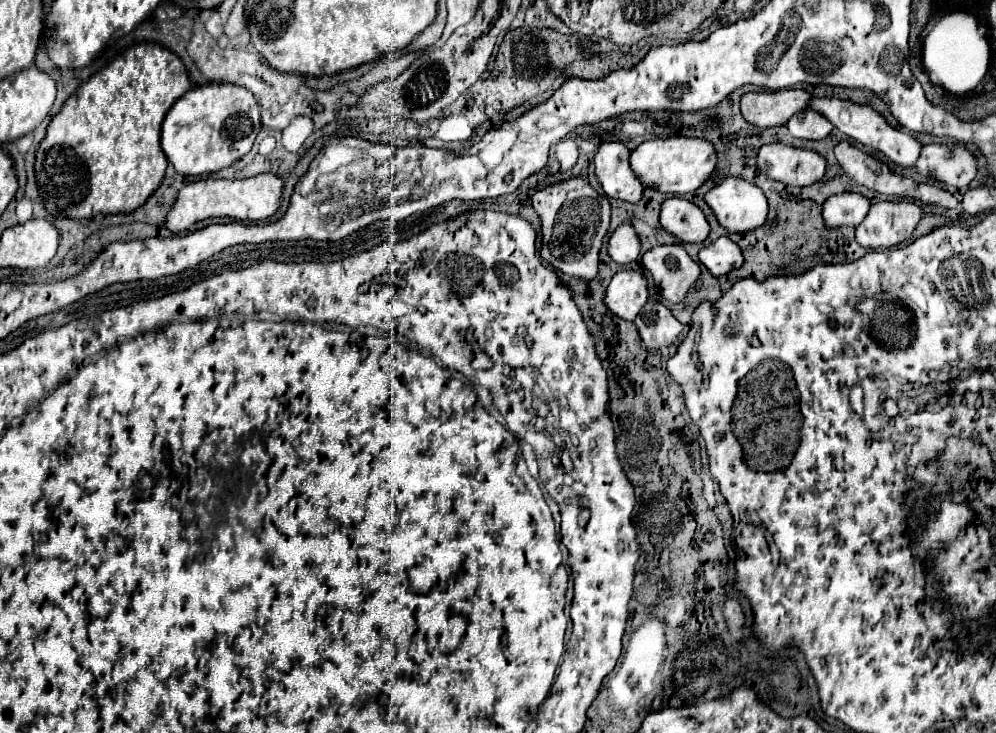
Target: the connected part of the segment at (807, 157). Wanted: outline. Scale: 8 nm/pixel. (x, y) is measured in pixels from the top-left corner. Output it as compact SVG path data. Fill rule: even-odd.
M782 143L762 145L756 155L756 165L768 179L794 187L808 187L820 181L826 169L826 161L818 153Z

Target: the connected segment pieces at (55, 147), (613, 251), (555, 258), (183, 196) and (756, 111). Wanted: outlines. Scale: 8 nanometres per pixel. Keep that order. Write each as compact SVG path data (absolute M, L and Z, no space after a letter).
M138 43L132 45L130 49L126 49L126 55L116 57L110 65L106 65L104 69L100 69L98 73L94 73L86 83L82 83L64 103L64 107L60 109L60 113L50 121L48 125L48 133L44 137L44 141L40 143L38 151L36 151L36 181L38 181L38 191L40 191L40 199L44 201L44 207L54 215L54 217L94 217L96 213L130 213L134 209L138 209L140 205L144 205L144 201L158 189L160 181L164 179L166 173L166 155L160 147L160 125L164 121L166 111L192 87L186 67L180 61L180 57L176 53L172 53L170 49L166 49L160 43Z
M622 223L608 239L608 255L614 263L628 265L640 255L640 239L630 223Z
M572 177L536 191L532 207L542 223L542 261L564 275L592 281L598 275L598 251L610 225L610 201L596 193L582 177Z
M260 173L256 177L236 179L236 181L206 179L206 181L190 183L178 191L176 201L164 219L164 227L168 231L182 233L196 221L204 221L204 219L222 219L222 217L250 219L250 221L268 219L276 213L276 209L280 205L282 185L284 185L284 181L272 173Z
M784 89L780 93L746 93L740 99L742 117L760 129L786 125L792 115L810 107L812 95L802 89Z

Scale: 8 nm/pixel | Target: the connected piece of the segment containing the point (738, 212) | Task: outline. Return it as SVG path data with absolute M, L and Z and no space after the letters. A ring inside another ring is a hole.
M740 177L724 179L704 195L704 201L728 233L748 233L764 225L768 215L764 193Z

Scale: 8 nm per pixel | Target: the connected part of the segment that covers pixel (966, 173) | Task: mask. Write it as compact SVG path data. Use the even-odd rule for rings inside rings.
M926 145L916 161L918 175L928 175L944 187L964 189L976 177L976 161L960 145Z

